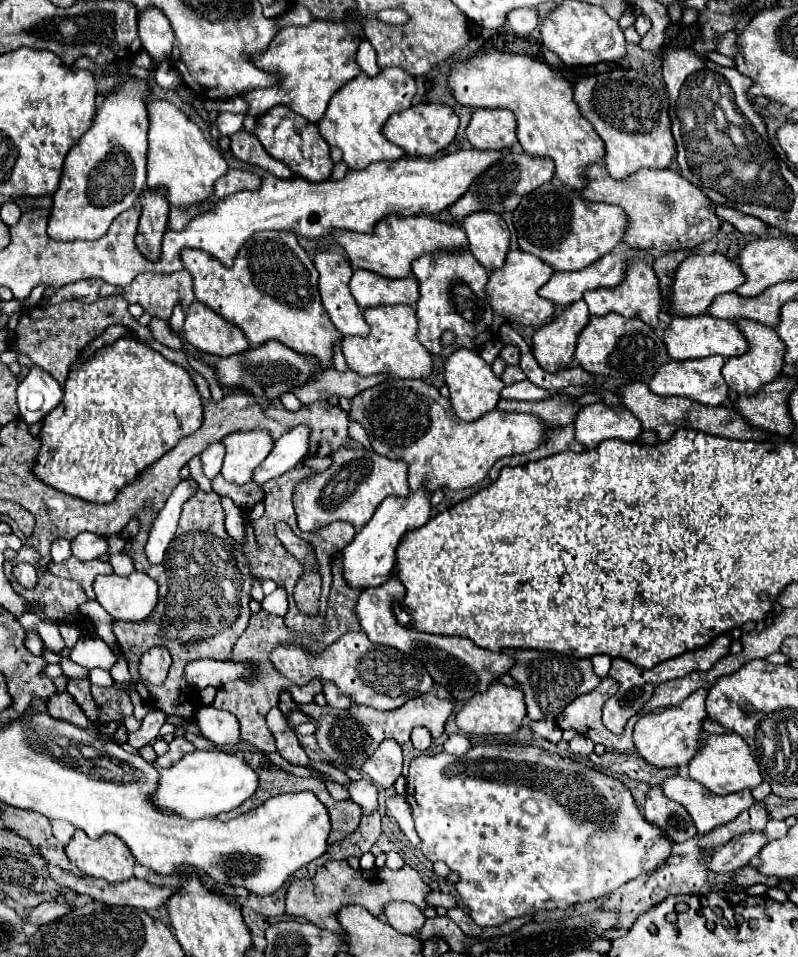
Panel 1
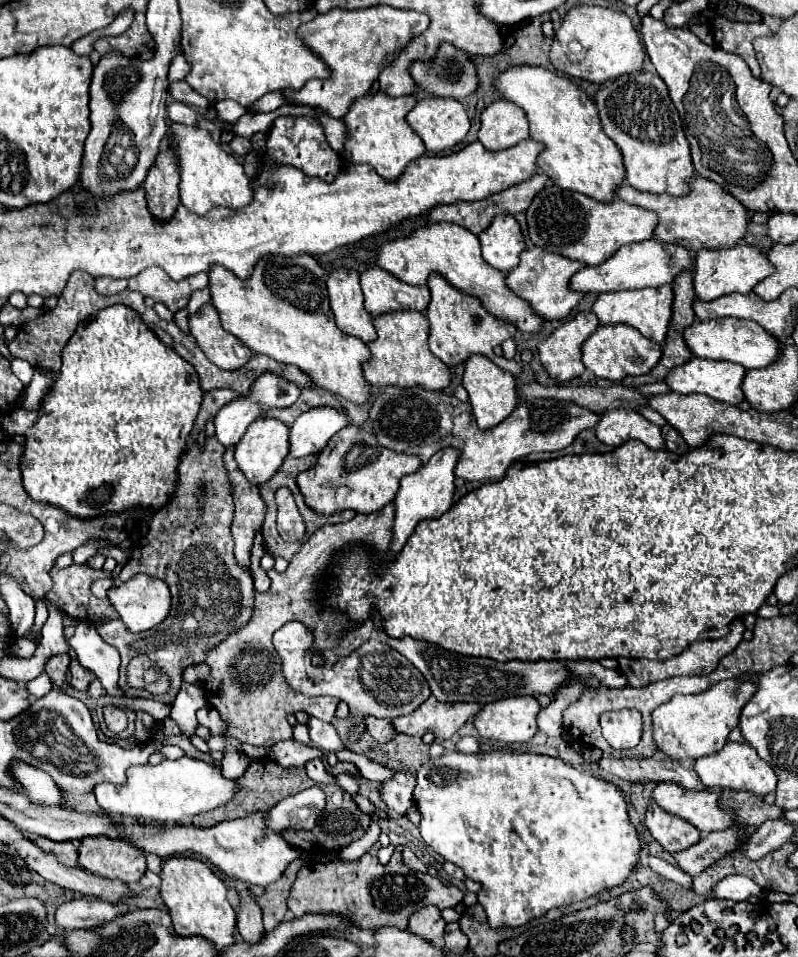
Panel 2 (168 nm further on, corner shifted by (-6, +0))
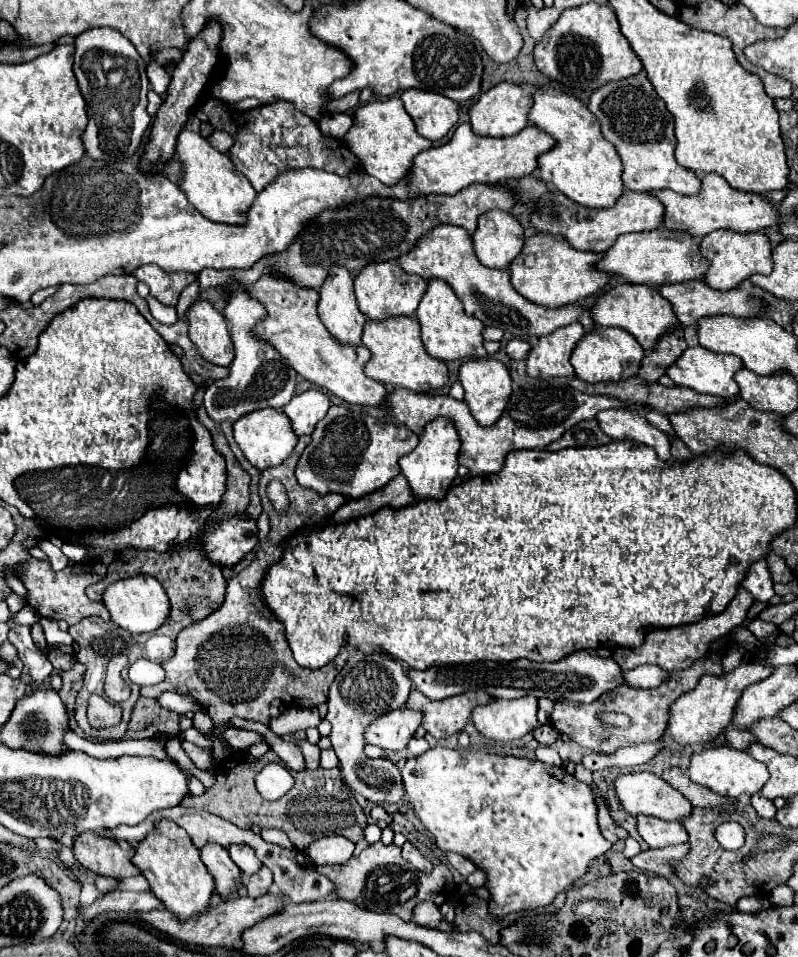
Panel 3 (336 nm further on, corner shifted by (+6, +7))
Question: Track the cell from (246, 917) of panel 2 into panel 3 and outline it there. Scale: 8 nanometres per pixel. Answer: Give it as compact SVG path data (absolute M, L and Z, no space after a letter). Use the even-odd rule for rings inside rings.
M207 842L201 848L201 860L213 876L215 888L219 890L223 900L237 896L241 886L241 870L235 868L235 862L229 858L229 852L219 844Z

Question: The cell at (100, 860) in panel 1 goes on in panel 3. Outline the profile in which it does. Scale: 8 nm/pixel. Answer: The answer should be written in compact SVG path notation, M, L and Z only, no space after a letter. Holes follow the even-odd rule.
M95 832L79 834L73 844L73 854L83 868L117 880L139 874L139 868L131 864L133 852L133 844Z

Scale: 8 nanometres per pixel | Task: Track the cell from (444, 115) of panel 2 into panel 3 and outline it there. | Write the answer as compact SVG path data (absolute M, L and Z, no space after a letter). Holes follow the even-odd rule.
M409 88L403 90L401 100L407 114L413 118L417 132L427 140L443 138L459 120L459 106L441 94Z

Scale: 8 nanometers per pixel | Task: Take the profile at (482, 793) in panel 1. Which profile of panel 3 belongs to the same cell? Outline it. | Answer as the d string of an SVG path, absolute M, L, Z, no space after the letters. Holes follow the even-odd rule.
M443 746L431 748L421 756L409 758L405 762L405 766L401 768L403 774L403 784L405 784L405 792L409 796L409 802L415 808L415 814L421 818L421 822L425 824L425 828L435 836L435 842L441 850L445 852L459 852L465 858L469 858L479 870L483 870L487 874L487 890L491 892L491 914L503 918L509 912L521 912L521 910L533 910L533 908L541 908L547 906L555 900L555 896L559 892L569 890L579 878L585 876L585 872L589 870L591 862L599 856L603 856L609 848L611 842L607 842L601 832L599 832L599 824L597 824L597 806L593 802L593 794L591 788L587 784L581 784L575 776L567 774L565 768L555 768L555 766L547 766L539 760L525 760L525 758L513 758L513 756L495 756L495 754L485 754L485 752L475 752L475 750L449 750Z

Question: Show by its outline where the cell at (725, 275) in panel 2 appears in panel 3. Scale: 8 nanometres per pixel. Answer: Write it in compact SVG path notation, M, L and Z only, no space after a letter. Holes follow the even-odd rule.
M715 230L701 240L701 252L711 262L703 280L717 290L731 290L753 274L771 274L771 240L763 232L733 232L733 230Z

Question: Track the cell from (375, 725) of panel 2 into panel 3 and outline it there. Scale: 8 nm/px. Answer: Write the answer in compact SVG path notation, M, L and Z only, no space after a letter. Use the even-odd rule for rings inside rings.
M397 708L393 712L387 712L375 720L367 732L365 740L367 744L375 744L385 750L403 750L407 742L413 738L415 730L421 726L423 712L411 710L411 708ZM379 734L379 736L377 736Z

